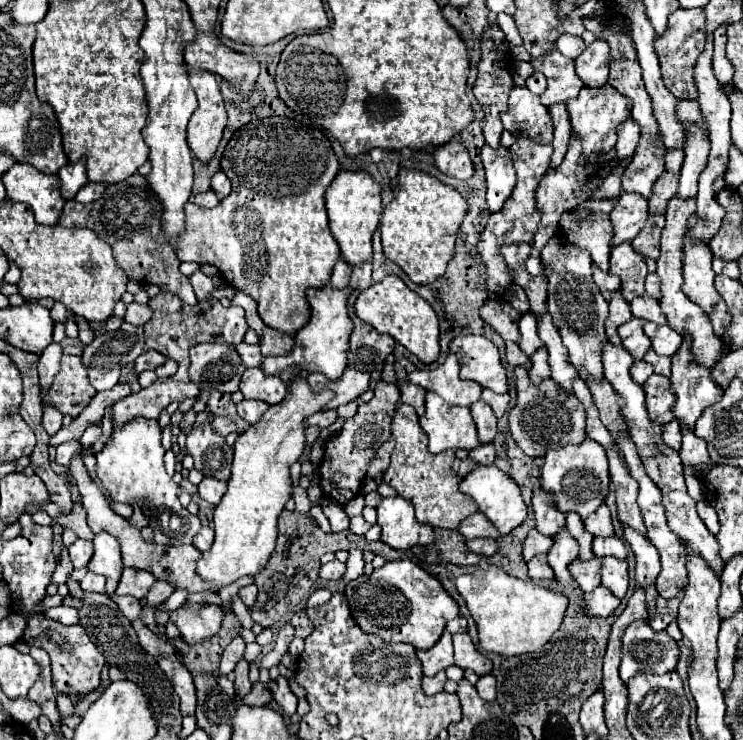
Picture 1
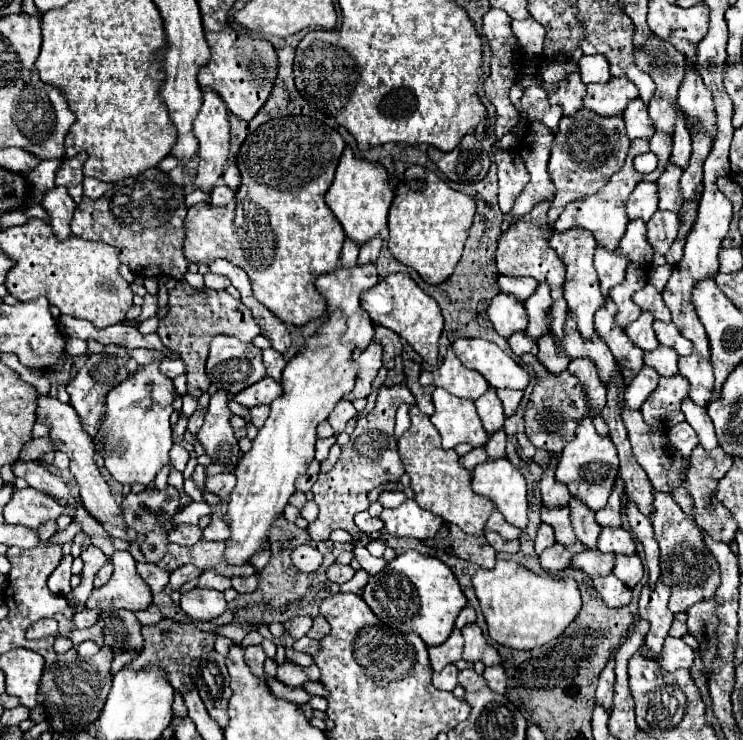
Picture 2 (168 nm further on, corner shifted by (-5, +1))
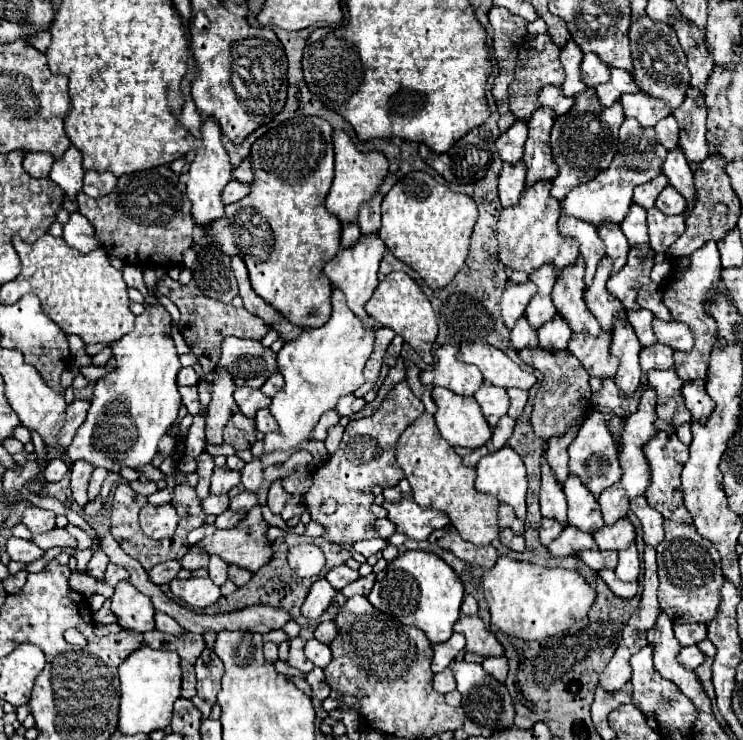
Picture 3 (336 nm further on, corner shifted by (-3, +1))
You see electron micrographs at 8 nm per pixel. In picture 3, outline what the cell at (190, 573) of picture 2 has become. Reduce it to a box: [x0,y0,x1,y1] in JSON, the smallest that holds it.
[181,544,209,572]

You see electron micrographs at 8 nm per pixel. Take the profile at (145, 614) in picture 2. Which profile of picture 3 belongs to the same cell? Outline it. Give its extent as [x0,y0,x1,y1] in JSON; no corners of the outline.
[155,612,185,636]

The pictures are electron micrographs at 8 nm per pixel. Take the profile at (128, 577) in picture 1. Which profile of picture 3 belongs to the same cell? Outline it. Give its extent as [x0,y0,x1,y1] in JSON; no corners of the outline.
[149,560,181,584]

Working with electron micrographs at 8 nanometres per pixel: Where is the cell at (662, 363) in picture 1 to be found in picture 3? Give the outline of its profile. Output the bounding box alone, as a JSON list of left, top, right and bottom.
[641,342,673,374]

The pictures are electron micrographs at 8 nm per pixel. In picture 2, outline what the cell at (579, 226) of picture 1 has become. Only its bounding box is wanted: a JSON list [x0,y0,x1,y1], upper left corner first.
[555,140,649,252]

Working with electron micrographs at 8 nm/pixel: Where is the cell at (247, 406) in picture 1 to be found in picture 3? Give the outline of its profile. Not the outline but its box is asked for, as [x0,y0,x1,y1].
[255,410,277,434]

